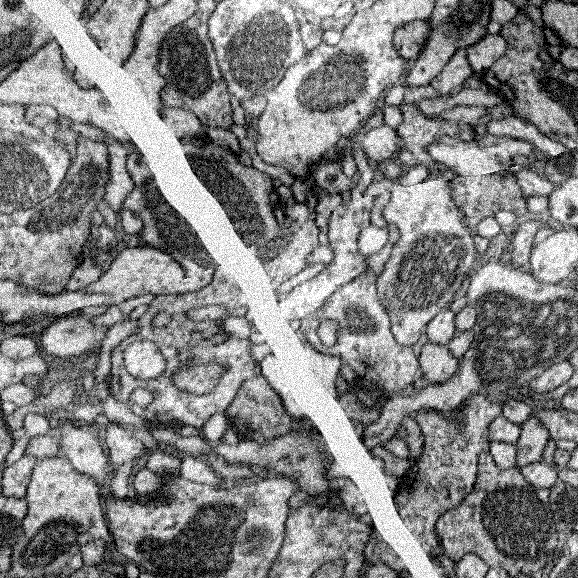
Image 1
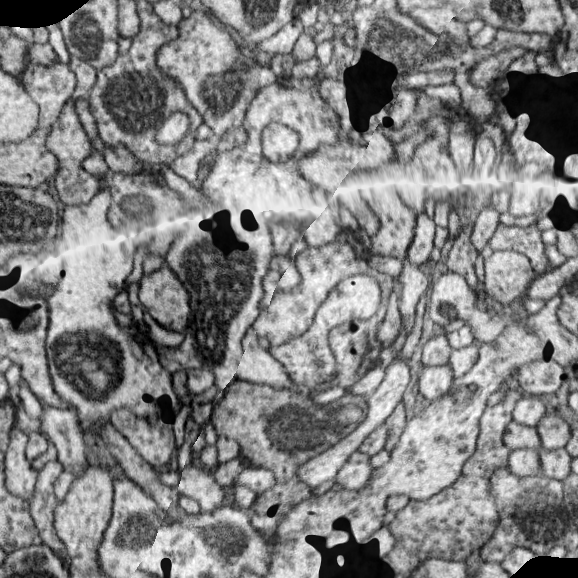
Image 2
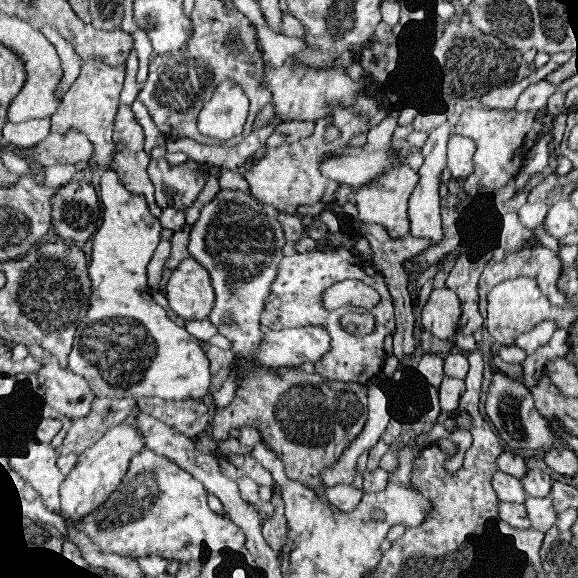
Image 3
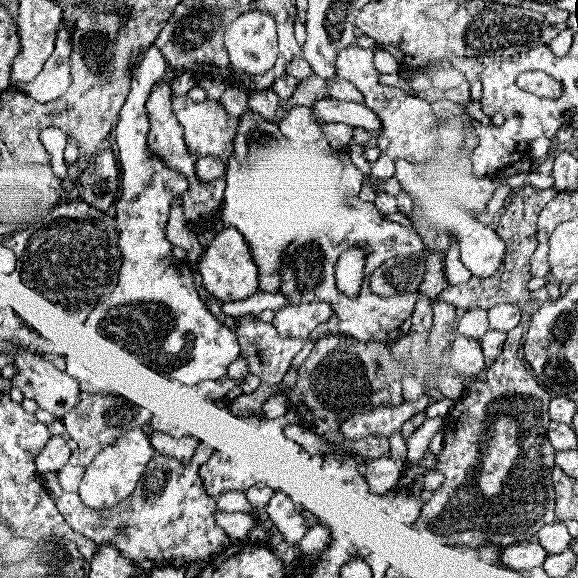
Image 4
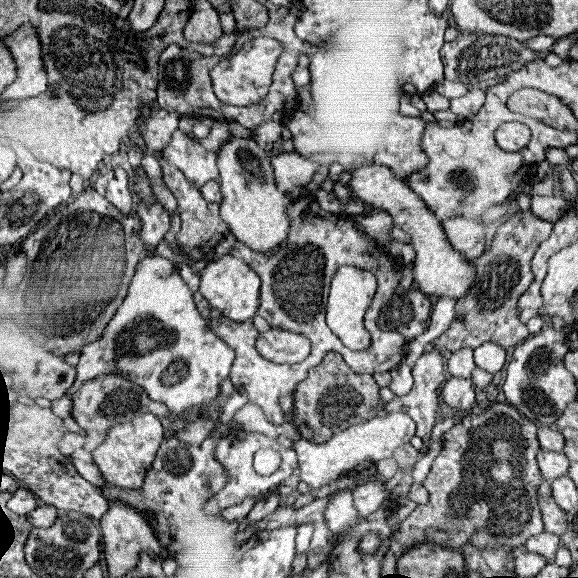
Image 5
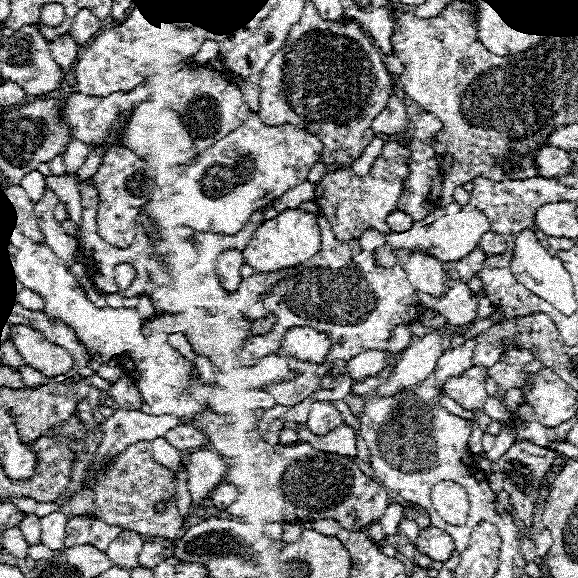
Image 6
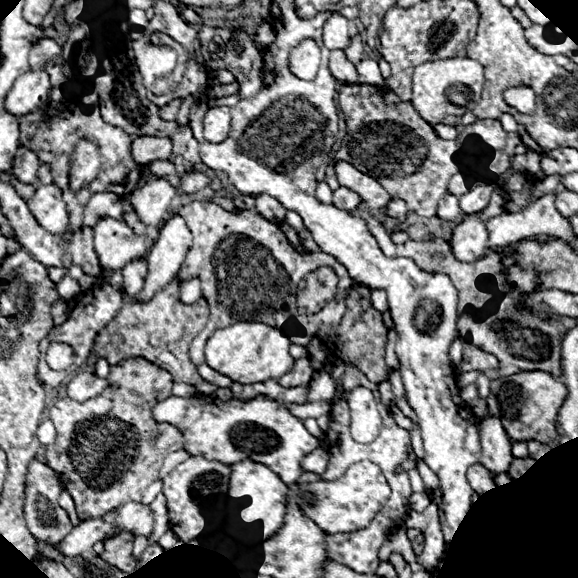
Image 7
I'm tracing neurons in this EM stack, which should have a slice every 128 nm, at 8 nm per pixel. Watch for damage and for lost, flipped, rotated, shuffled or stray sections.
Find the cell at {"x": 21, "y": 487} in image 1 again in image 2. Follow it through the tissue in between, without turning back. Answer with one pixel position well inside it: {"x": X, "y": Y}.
{"x": 42, "y": 507}

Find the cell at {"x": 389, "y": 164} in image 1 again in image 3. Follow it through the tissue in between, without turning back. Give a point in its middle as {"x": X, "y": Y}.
{"x": 423, "y": 207}

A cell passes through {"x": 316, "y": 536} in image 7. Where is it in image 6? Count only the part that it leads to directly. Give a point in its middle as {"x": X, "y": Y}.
{"x": 94, "y": 120}

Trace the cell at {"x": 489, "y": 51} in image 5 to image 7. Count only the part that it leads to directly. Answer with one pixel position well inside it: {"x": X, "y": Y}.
{"x": 234, "y": 50}

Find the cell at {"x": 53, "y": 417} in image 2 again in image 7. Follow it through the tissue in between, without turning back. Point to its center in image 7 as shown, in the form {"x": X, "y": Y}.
{"x": 137, "y": 518}

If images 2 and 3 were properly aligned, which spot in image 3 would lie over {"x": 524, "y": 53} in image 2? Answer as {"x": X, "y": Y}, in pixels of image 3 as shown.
{"x": 570, "y": 75}

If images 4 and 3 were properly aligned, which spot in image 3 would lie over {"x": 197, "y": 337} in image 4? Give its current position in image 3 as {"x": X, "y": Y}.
{"x": 171, "y": 357}

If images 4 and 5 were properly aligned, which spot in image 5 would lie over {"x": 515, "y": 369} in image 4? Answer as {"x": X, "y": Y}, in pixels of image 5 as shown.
{"x": 502, "y": 399}

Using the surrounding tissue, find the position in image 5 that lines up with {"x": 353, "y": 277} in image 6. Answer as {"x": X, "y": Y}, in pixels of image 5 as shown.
{"x": 282, "y": 250}

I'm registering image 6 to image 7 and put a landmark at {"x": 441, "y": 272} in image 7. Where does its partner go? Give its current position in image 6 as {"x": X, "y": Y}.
{"x": 199, "y": 431}

